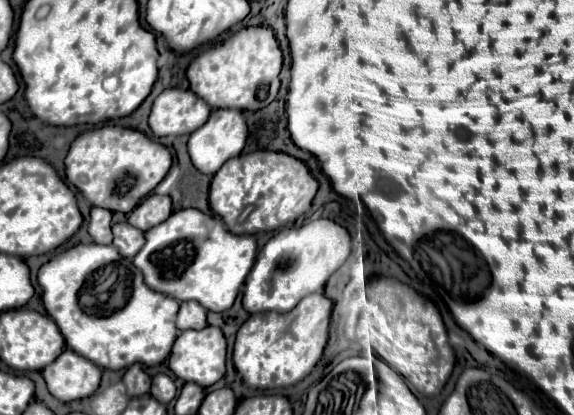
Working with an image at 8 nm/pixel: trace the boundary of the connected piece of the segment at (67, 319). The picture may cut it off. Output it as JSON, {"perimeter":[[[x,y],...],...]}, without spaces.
{"perimeter":[[[80,243],[70,249],[58,251],[48,263],[40,267],[38,283],[42,285],[44,307],[62,331],[66,347],[78,351],[82,357],[90,359],[98,367],[126,369],[132,363],[158,365],[170,355],[172,343],[178,337],[174,317],[178,313],[180,301],[146,287],[146,283],[142,281],[142,273],[134,267],[132,259],[120,257],[114,245]]]}

